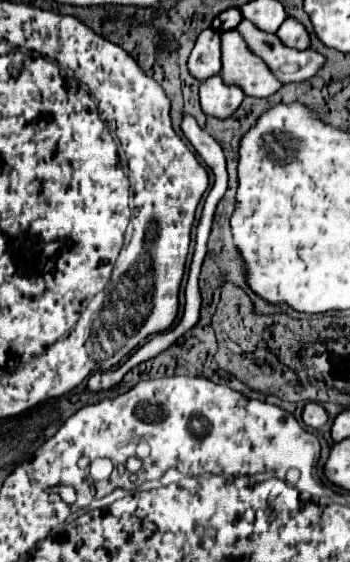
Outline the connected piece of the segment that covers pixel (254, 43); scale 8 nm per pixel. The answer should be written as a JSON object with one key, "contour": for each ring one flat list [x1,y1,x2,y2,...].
{"contour":[[243,19,235,29,245,39,249,51,253,55,261,57,265,61,265,65,271,69,271,73,283,85,311,79,325,61,325,57,321,53,317,53,317,51,311,51,311,49,297,51,297,49,285,47,277,39,277,35,259,31,247,19]]}

